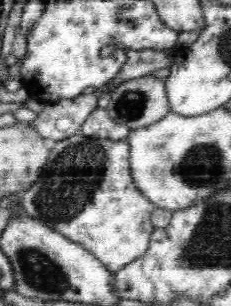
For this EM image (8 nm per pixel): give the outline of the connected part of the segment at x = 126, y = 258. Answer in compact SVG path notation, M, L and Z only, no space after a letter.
M81 130L68 139L57 141L39 179L28 191L22 193L19 204L22 213L31 219L46 223L47 227L58 231L73 243L83 246L103 263L108 273L113 274L144 255L149 249L150 239L156 228L151 224L151 213L155 211L156 206L144 198L132 182L128 143L88 138Z

